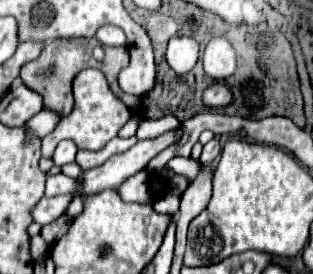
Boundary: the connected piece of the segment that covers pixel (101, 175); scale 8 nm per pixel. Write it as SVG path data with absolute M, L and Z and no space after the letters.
M178 129L178 131L168 131L156 139L150 139L150 141L138 141L126 153L114 155L104 165L84 171L82 173L84 193L82 195L94 195L104 189L118 189L118 185L124 179L146 169L150 159L156 157L160 151L164 151L170 143L174 143L174 137L180 137L180 135L182 135L182 131Z

